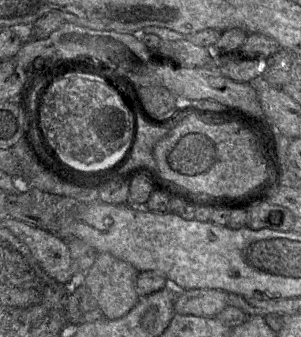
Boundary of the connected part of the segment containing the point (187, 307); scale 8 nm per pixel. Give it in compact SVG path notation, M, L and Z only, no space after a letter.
M217 289L178 291L173 305L174 314L216 317L227 306L228 294Z

